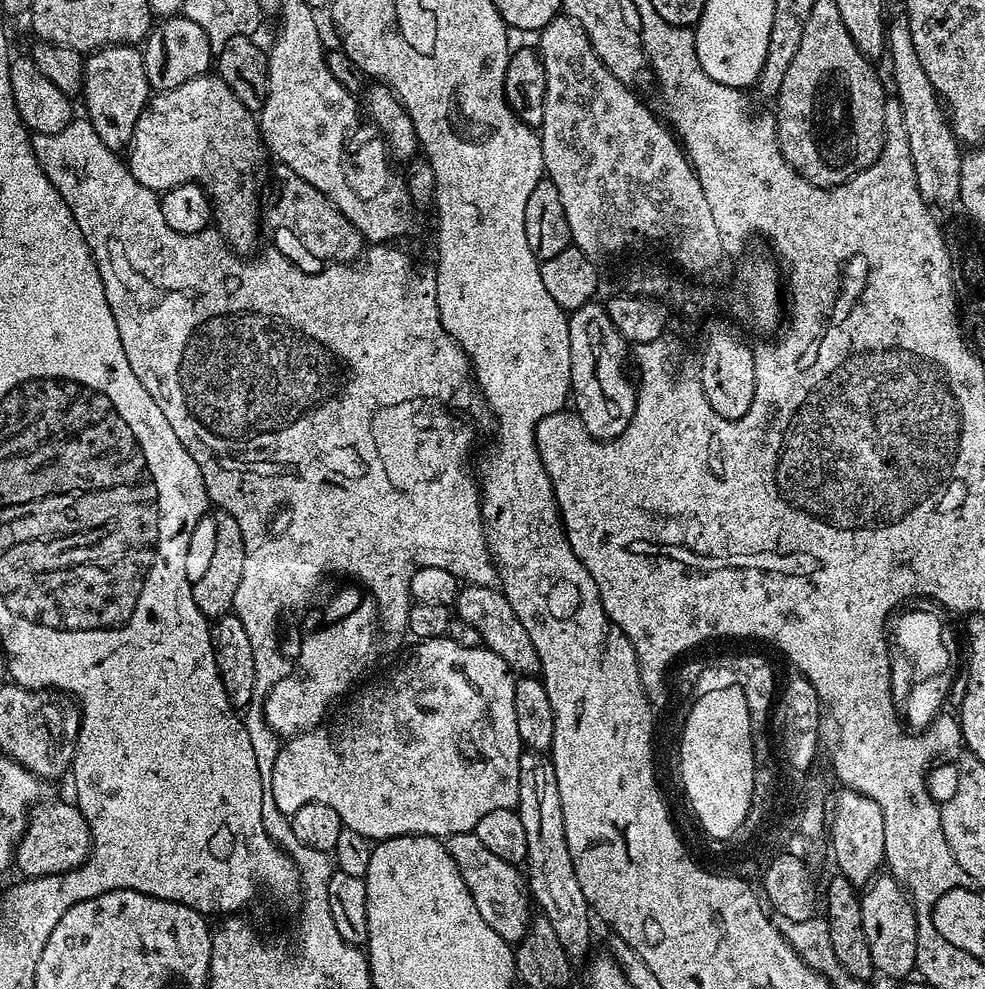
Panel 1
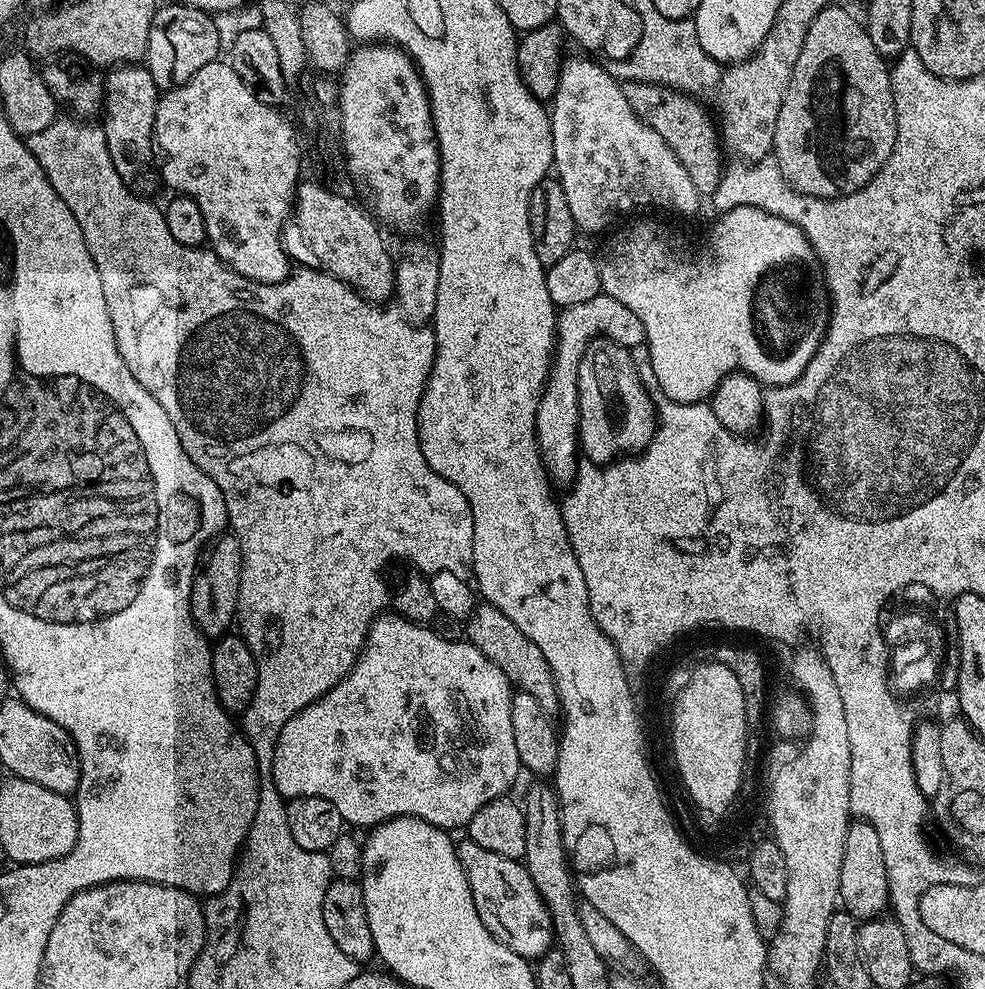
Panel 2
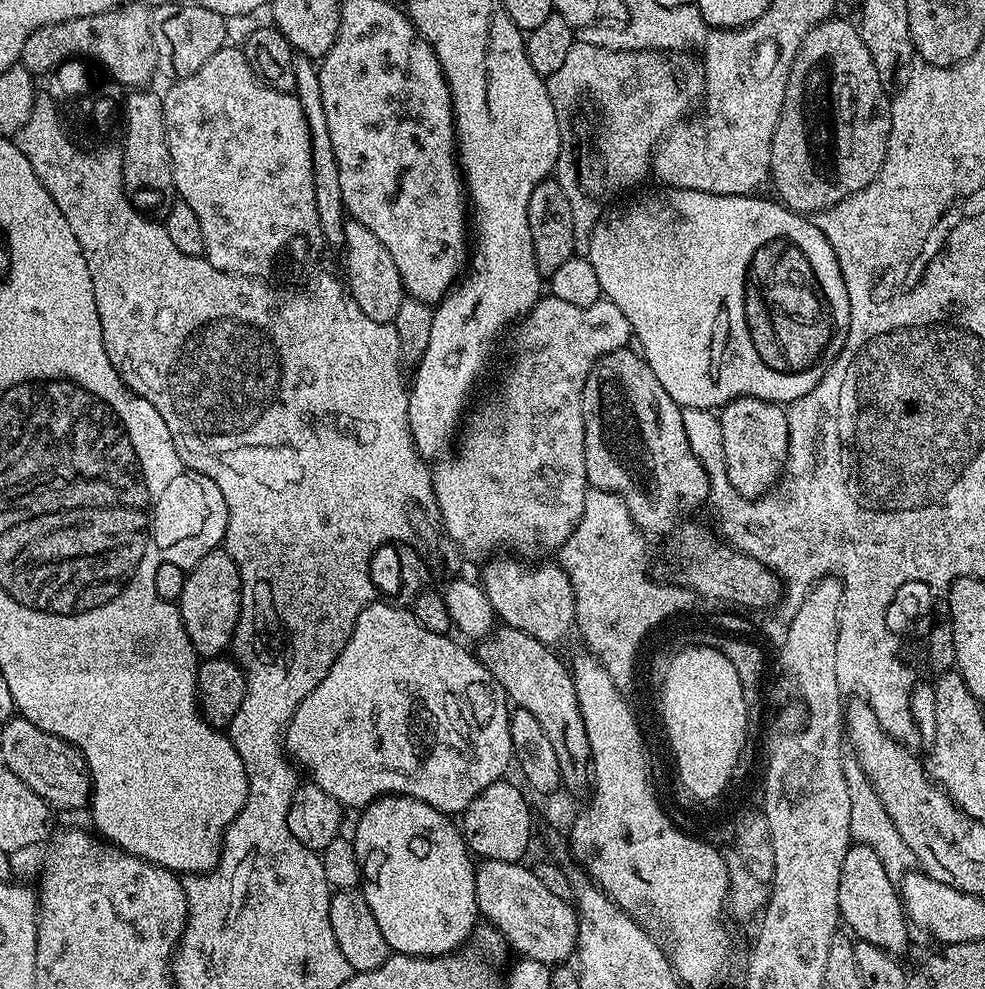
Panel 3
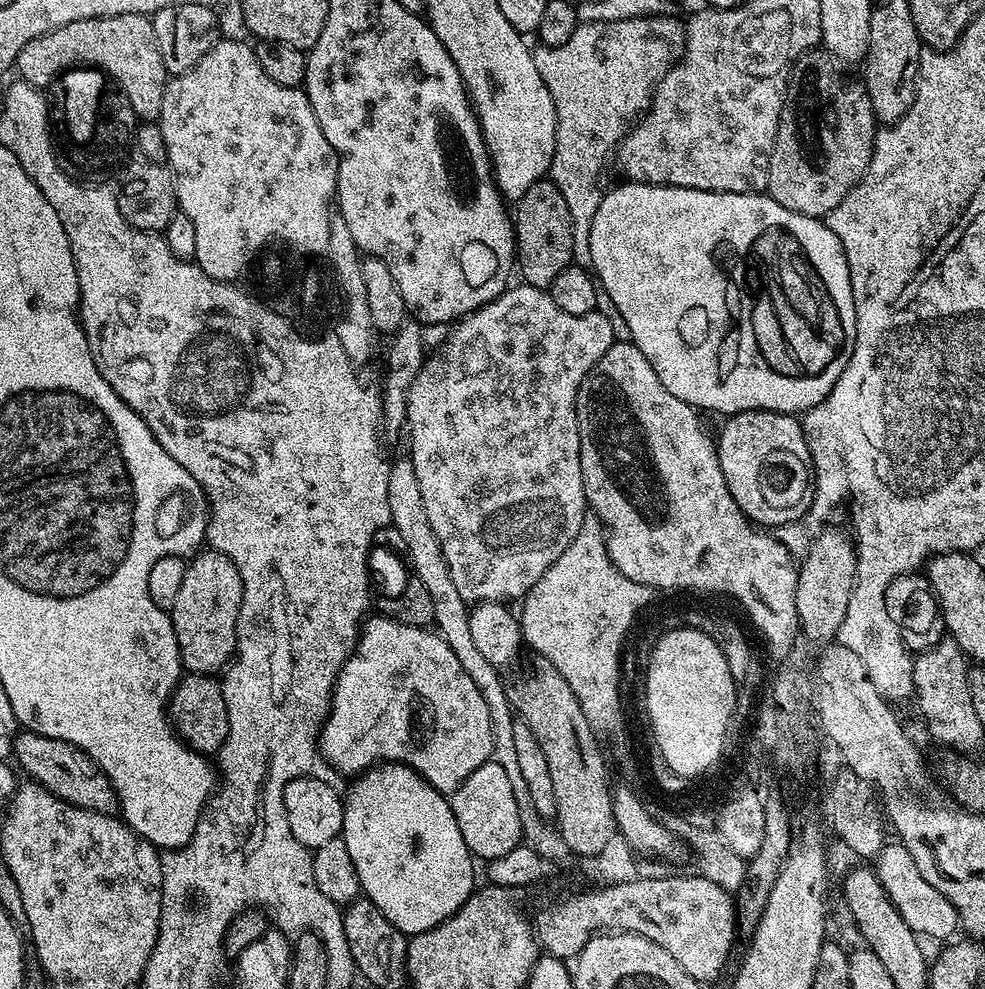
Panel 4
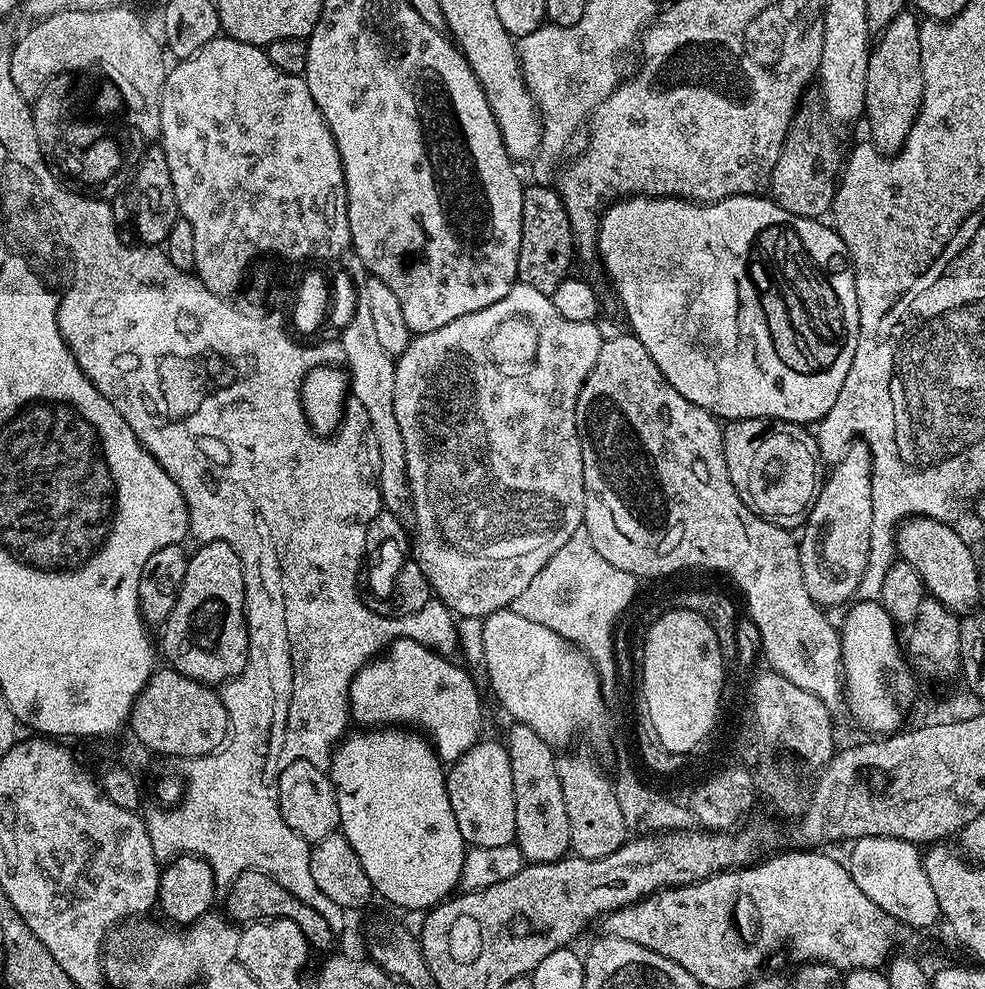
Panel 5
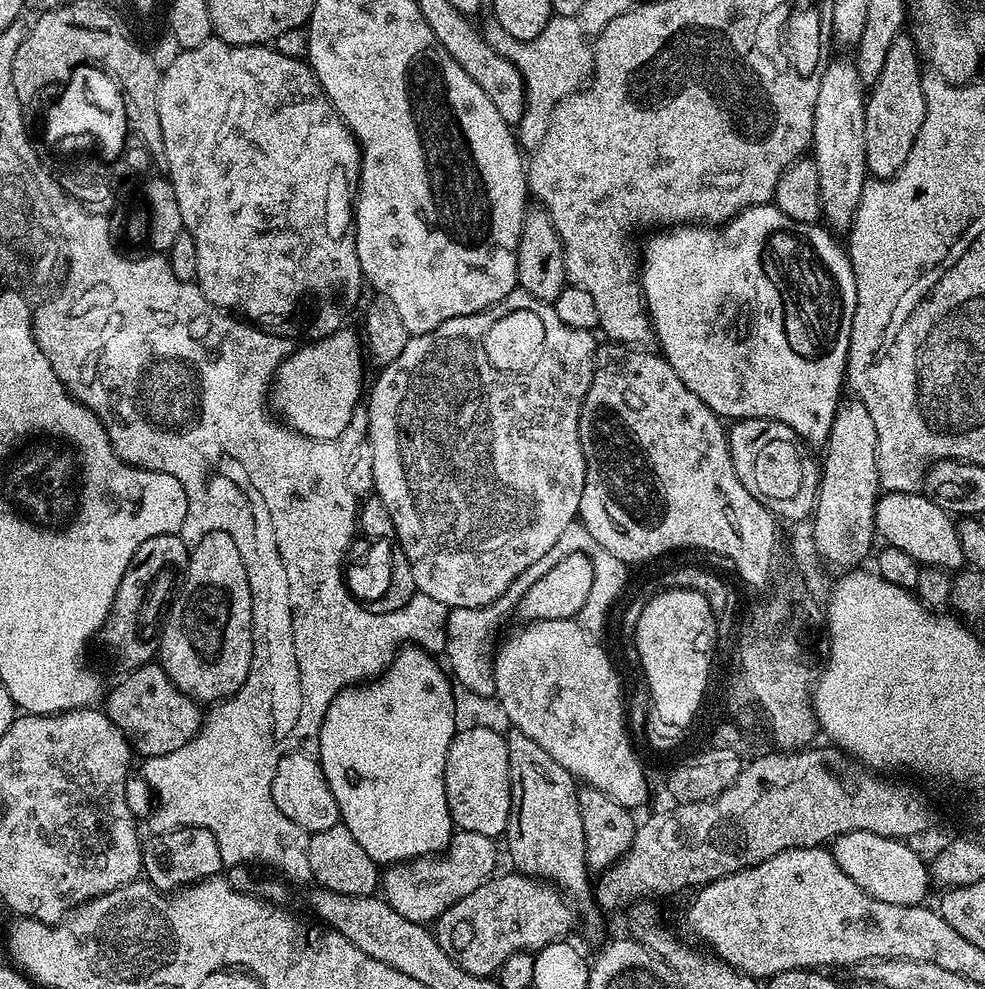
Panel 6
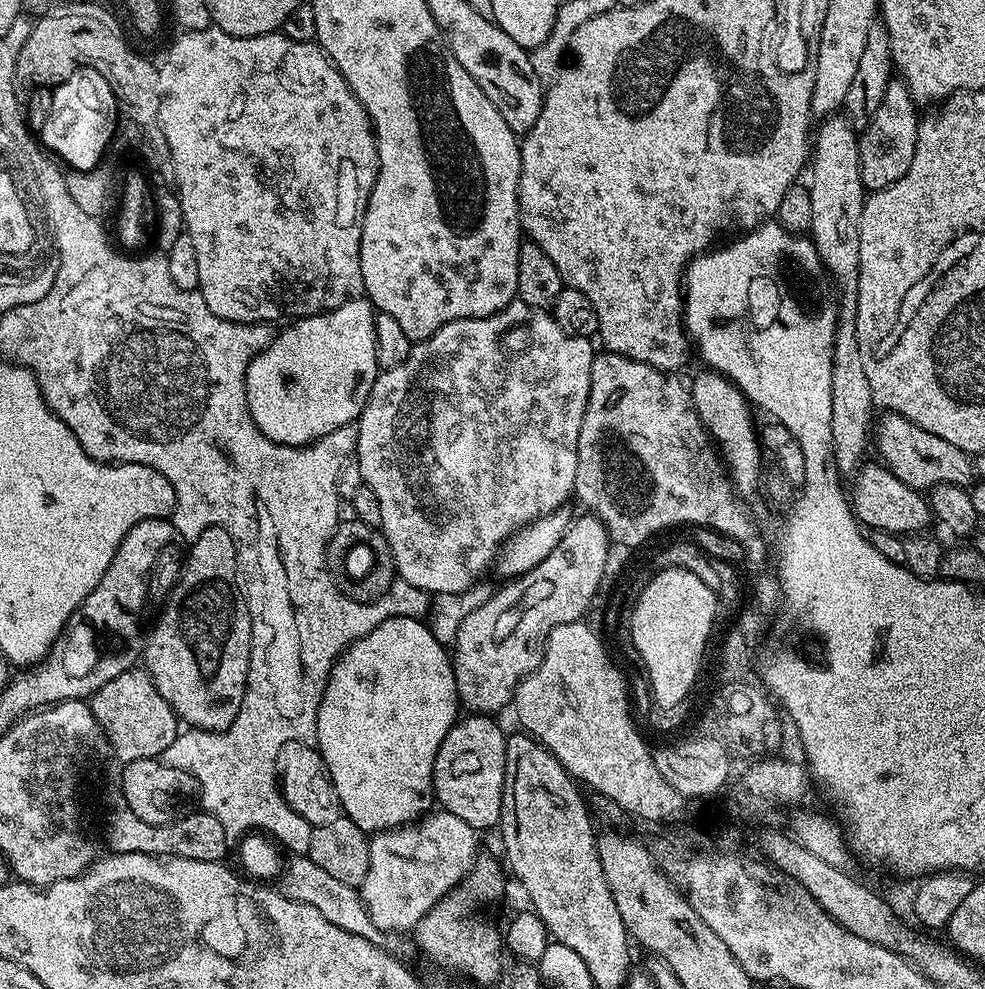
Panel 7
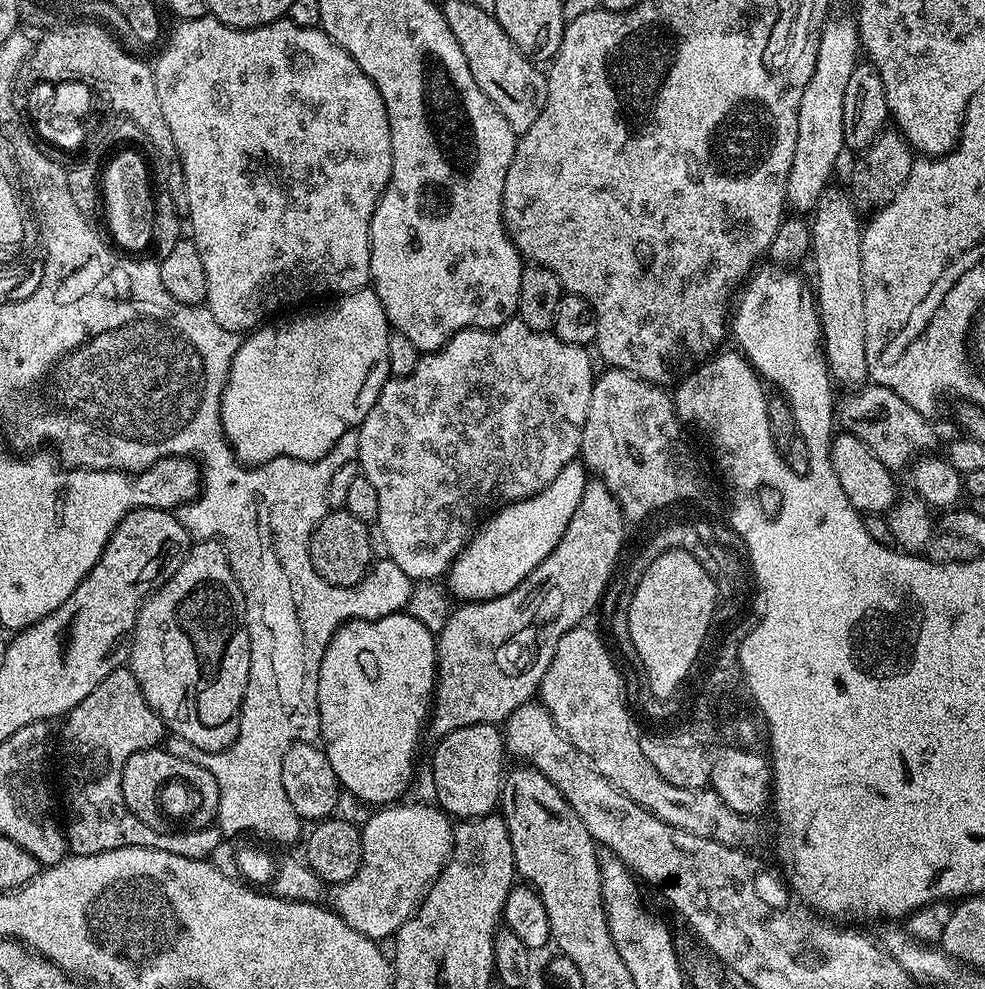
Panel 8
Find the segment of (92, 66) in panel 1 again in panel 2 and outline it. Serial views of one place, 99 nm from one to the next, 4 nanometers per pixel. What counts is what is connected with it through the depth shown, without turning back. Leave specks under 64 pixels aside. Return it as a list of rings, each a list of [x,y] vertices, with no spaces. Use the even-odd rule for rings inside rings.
[[[139,63],[122,64],[111,69],[112,73],[104,76],[104,99],[102,109],[102,127],[106,134],[108,153],[112,155],[114,170],[118,170],[118,178],[136,196],[145,198],[155,197],[155,192],[162,188],[162,181],[154,163],[152,165],[152,152],[154,156],[154,118],[160,105],[161,89],[156,87],[154,78],[148,73],[147,67]]]

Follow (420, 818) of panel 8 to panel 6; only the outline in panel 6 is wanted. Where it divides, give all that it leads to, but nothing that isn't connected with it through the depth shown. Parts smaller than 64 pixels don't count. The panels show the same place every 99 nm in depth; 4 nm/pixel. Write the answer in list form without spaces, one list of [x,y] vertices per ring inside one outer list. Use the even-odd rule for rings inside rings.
[[[453,831],[446,854],[385,867],[382,872],[383,899],[395,912],[402,914],[402,918],[410,918],[415,924],[431,925],[454,902],[466,898],[466,894],[474,894],[478,886],[492,879],[497,871],[496,844],[497,841],[486,834]]]

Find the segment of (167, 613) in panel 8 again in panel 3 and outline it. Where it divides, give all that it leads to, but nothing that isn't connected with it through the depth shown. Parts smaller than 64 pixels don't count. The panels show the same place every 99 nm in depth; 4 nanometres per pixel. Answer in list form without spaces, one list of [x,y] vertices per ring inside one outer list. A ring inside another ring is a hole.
[[[228,552],[206,554],[191,568],[184,577],[178,607],[188,642],[194,646],[197,657],[219,656],[231,645],[240,617],[240,571]]]

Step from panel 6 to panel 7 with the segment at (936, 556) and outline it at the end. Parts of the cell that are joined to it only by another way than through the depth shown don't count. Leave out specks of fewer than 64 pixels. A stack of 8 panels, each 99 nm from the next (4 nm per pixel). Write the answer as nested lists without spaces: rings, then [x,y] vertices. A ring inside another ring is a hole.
[[[865,463],[856,476],[858,484],[854,488],[850,507],[855,512],[857,521],[868,530],[877,528],[897,534],[923,533],[927,529],[924,527],[934,520],[929,501],[916,489],[906,486],[906,482],[898,479],[883,463],[875,463]]]

